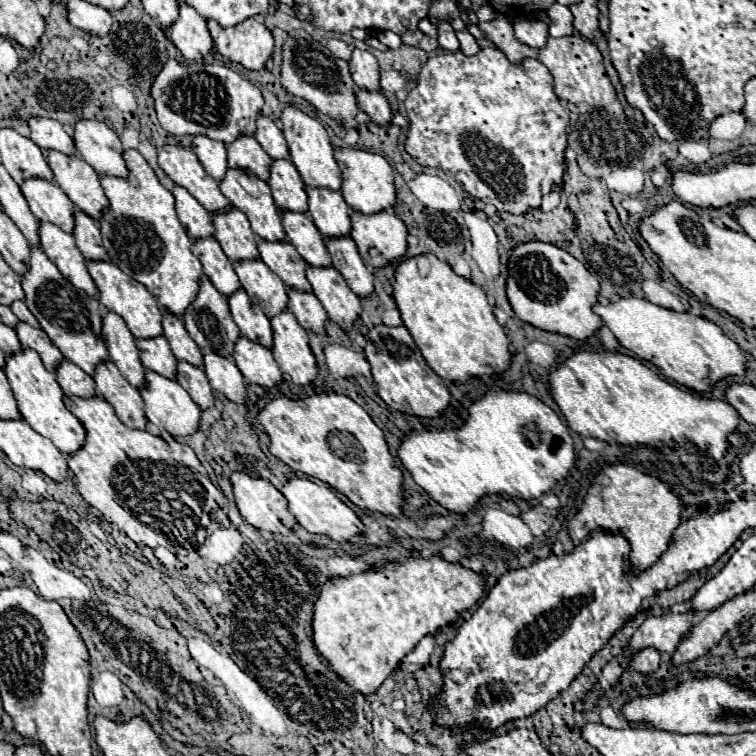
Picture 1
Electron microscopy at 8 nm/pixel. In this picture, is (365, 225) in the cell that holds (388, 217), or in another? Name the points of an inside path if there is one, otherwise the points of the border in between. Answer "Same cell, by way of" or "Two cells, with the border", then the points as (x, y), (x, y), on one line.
Same cell, by way of (376, 222)

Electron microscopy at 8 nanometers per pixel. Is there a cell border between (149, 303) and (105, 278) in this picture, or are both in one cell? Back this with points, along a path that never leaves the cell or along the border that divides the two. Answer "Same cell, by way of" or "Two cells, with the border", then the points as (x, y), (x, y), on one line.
Same cell, by way of (141, 301), (118, 301)

